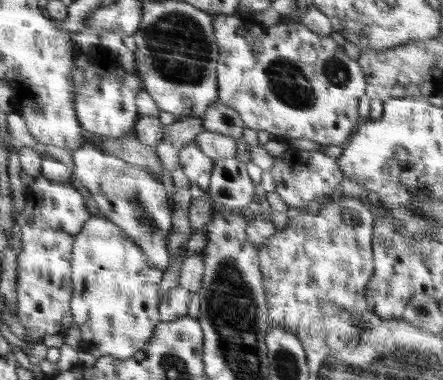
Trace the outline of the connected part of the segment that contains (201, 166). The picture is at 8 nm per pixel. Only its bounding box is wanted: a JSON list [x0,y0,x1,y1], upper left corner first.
[178,142,214,192]

